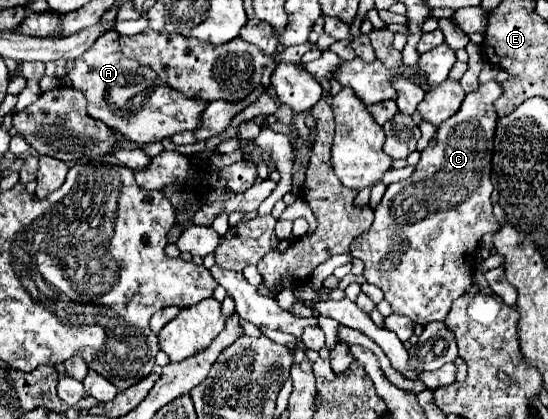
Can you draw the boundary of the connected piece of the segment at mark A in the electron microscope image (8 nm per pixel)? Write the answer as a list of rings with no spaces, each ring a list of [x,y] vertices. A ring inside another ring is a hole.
[[[114,30],[100,36],[94,46],[76,60],[68,77],[74,88],[86,96],[88,114],[92,118],[120,130],[128,140],[138,144],[152,140],[160,142],[176,132],[194,130],[196,122],[200,122],[200,110],[206,106],[206,102],[186,98],[170,86],[164,86],[156,78],[154,70],[124,58],[118,48],[118,32]]]

